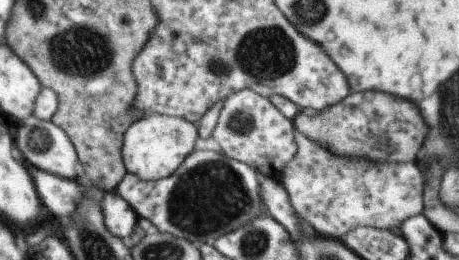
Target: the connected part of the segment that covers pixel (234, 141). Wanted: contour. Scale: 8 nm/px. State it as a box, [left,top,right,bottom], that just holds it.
[211,89,296,178]

